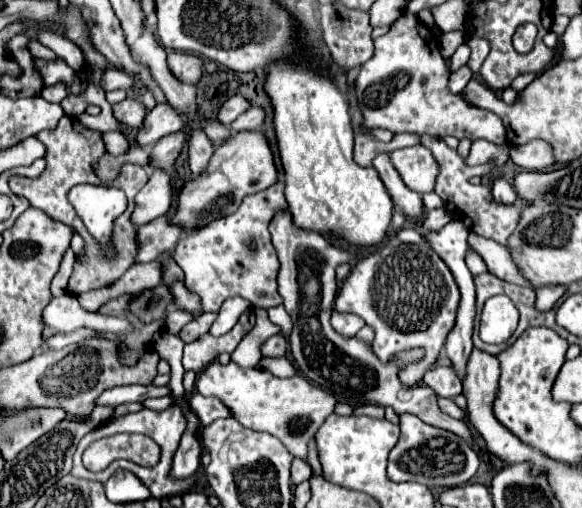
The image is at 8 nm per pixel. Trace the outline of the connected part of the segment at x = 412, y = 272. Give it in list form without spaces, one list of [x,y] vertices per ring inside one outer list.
[[[387,244],[379,252],[357,262],[337,294],[335,310],[341,314],[355,314],[375,330],[373,350],[383,364],[389,364],[401,350],[423,348],[425,356],[421,362],[399,368],[399,380],[413,386],[437,360],[447,334],[455,326],[459,300],[455,278],[433,248],[419,244]]]

